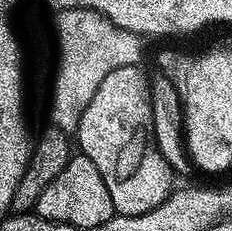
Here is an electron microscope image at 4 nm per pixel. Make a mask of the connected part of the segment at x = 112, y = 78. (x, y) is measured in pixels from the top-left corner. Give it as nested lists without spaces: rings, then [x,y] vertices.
[[[135,66],[114,69],[114,73],[109,73],[102,80],[102,85],[98,85],[90,105],[86,105],[86,113],[82,113],[82,121],[78,121],[78,129],[74,133],[74,143],[79,154],[94,161],[98,173],[102,173],[102,181],[106,181],[106,189],[110,189],[110,201],[114,201],[118,215],[150,213],[150,209],[158,209],[158,205],[162,205],[162,201],[166,201],[174,190],[174,172],[159,152],[152,131],[154,113],[151,112],[149,76],[145,73],[143,75],[140,70],[139,66]]]

